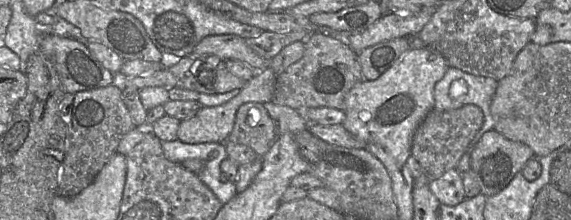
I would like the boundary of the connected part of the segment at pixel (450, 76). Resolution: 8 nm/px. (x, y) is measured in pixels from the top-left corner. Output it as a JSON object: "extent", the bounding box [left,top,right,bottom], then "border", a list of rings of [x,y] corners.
{"extent":[434,67,498,145],"border":[[[449,67],[434,87],[434,110],[458,109],[467,104],[478,106],[484,114],[484,121],[473,139],[474,145],[485,132],[494,129],[490,107],[497,87],[498,81],[493,78],[475,76]]]}

